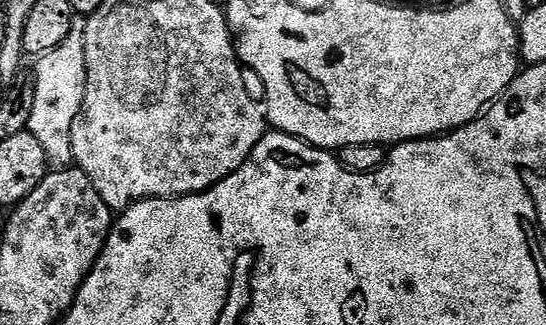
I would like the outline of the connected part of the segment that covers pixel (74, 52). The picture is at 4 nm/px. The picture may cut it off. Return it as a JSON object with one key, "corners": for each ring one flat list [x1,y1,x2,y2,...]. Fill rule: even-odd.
{"corners":[[75,27,71,35,59,47,50,53,40,54,36,58,37,77,33,81,35,87,35,104,31,111,27,132,35,135,43,149,47,151,50,166,69,167,74,164,73,124,81,113,81,104,85,98,87,87,87,59,85,58,85,30]]}

